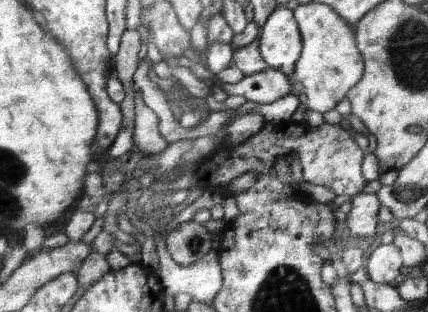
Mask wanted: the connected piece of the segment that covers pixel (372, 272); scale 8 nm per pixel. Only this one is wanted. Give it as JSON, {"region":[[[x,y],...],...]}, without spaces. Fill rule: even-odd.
{"region":[[[394,242],[376,245],[371,248],[367,266],[367,274],[378,284],[387,284],[399,275],[403,267],[402,257]]]}

